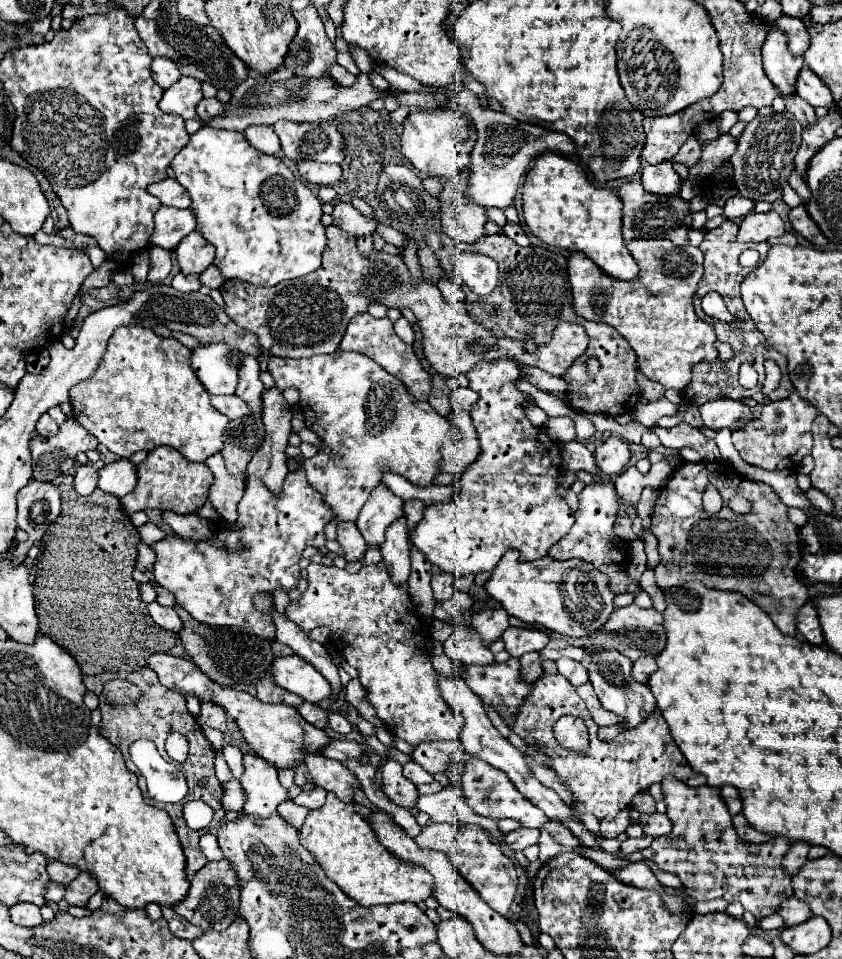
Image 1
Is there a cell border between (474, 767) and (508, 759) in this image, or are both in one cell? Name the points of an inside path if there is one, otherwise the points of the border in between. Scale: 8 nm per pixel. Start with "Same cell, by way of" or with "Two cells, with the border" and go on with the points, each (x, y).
Two cells, with the border (467, 755), (479, 756), (487, 764), (498, 768), (498, 771), (503, 771), (509, 777), (509, 780), (513, 782), (514, 786)

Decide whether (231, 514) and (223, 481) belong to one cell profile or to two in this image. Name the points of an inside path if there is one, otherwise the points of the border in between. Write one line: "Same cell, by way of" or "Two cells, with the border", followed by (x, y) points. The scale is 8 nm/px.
Same cell, by way of (229, 498)

